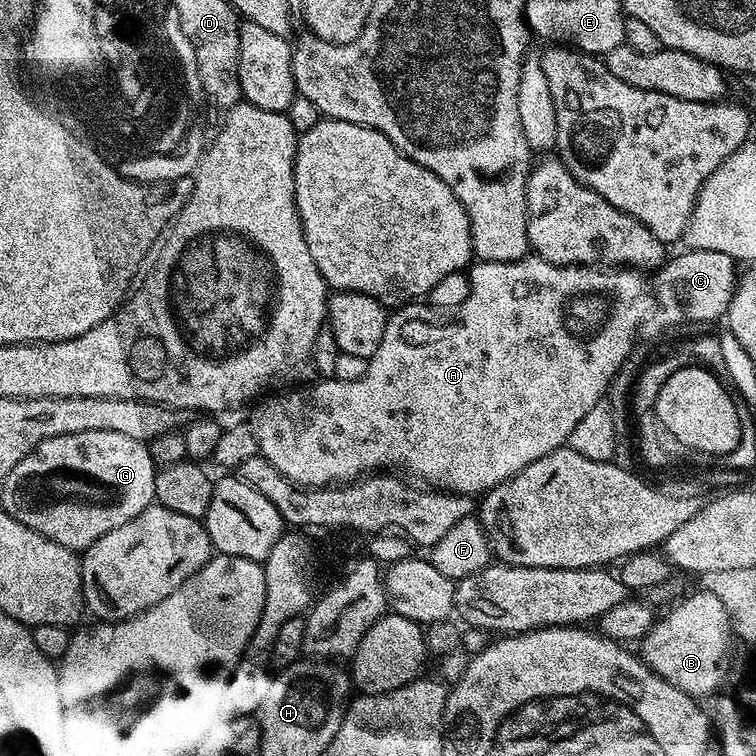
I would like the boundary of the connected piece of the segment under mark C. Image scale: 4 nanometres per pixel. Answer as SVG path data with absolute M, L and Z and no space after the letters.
M688 248L681 256L676 256L660 265L655 273L654 304L672 324L680 324L688 319L692 324L704 324L725 315L736 293L738 283L737 261L730 254L718 250L698 250Z

